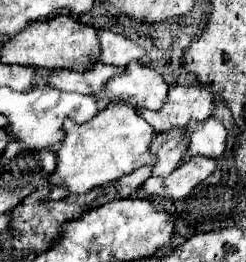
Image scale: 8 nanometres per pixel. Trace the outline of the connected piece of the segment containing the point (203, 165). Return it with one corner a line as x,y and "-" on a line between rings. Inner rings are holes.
191,158
185,166
175,168
167,178
147,178
141,186
145,190
145,198
167,198
181,200
185,198
199,182
203,182
217,166
213,158

